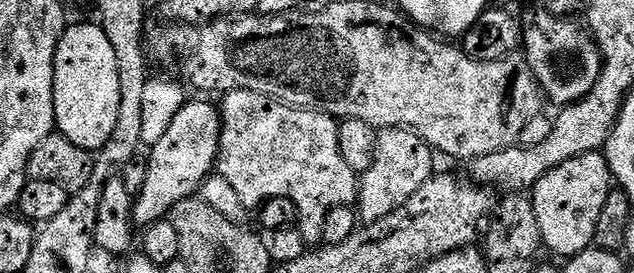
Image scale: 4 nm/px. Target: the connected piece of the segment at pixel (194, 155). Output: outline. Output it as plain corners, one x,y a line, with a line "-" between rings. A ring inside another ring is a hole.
197,98
201,100
190,99
183,106
183,110
179,110
179,114
175,114
175,119
171,121
167,134
163,134
163,138
159,138
159,142
151,145
153,152
147,159
147,167
145,170
145,181
143,186
136,193
133,202
133,223
137,226
154,224
157,220
164,220
172,213
175,205
184,200
190,199
204,184
205,180
214,171
217,162
217,151
219,150
219,138
221,137
221,113
216,103
208,104
208,99

